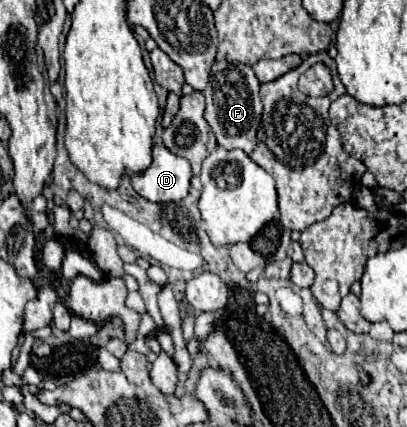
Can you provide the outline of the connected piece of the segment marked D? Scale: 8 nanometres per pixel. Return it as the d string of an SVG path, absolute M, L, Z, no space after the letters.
M154 144L152 164L144 172L136 172L136 176L130 176L134 190L140 196L148 198L150 202L180 202L188 194L190 178L192 178L192 170L188 160L184 160L184 156L172 154L164 144Z

